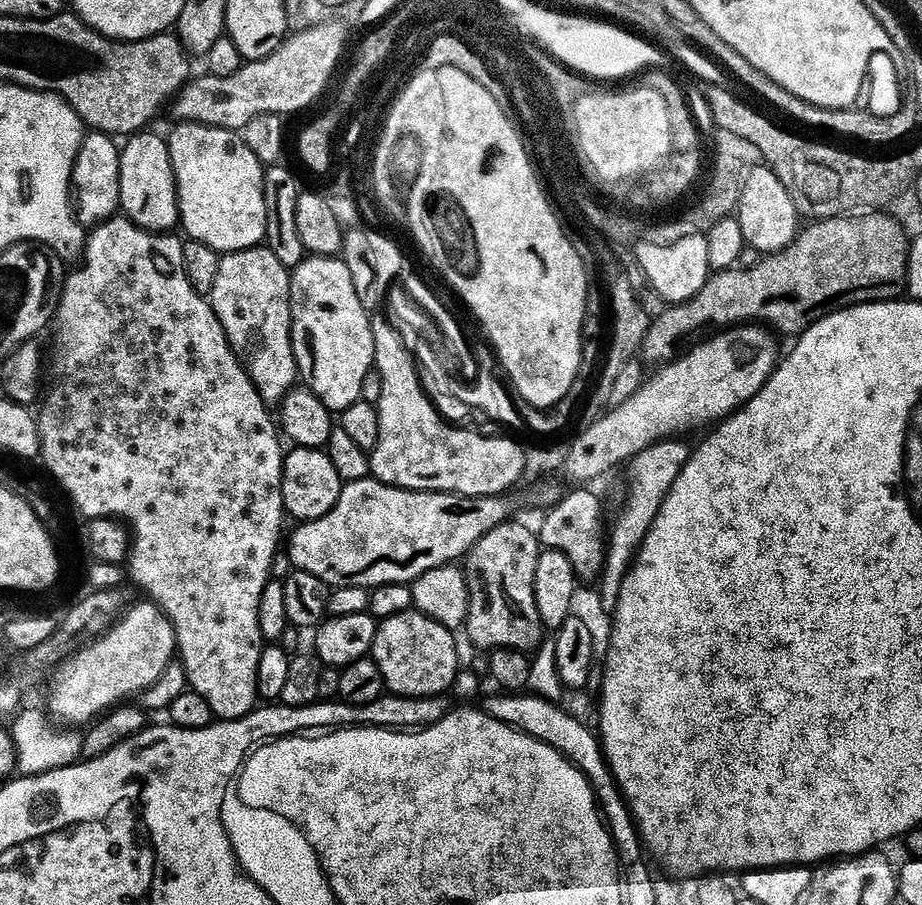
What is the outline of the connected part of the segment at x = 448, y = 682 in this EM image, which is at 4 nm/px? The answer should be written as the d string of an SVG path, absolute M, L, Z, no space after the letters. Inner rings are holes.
M415 610L400 612L392 616L388 621L381 623L376 630L371 659L382 672L385 689L397 698L405 696L408 700L428 700L431 696L440 696L443 692L453 691L456 677L462 671L460 665L460 652L456 649L456 640L453 629L442 626L422 613Z

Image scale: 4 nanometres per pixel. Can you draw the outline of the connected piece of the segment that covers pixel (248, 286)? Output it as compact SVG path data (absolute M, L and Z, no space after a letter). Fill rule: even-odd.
M267 246L221 255L218 278L214 278L214 286L210 293L210 303L214 314L218 314L226 330L226 338L230 346L244 363L248 377L260 391L262 399L269 406L279 405L298 384L296 355L292 345L292 273L290 269L282 266L278 258L274 258L271 248Z

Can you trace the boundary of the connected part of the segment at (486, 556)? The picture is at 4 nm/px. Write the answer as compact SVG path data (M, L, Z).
M509 522L490 530L466 557L468 623L466 633L480 648L513 648L531 653L546 635L534 598L534 574L542 545L537 533L524 524Z

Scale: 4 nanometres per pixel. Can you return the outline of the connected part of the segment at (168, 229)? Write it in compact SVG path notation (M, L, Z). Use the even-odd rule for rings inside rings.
M145 130L135 136L127 137L120 153L120 207L123 215L148 232L171 233L175 229L172 227L180 224L180 195L176 189L176 175L168 141L163 135L155 136L152 130Z

